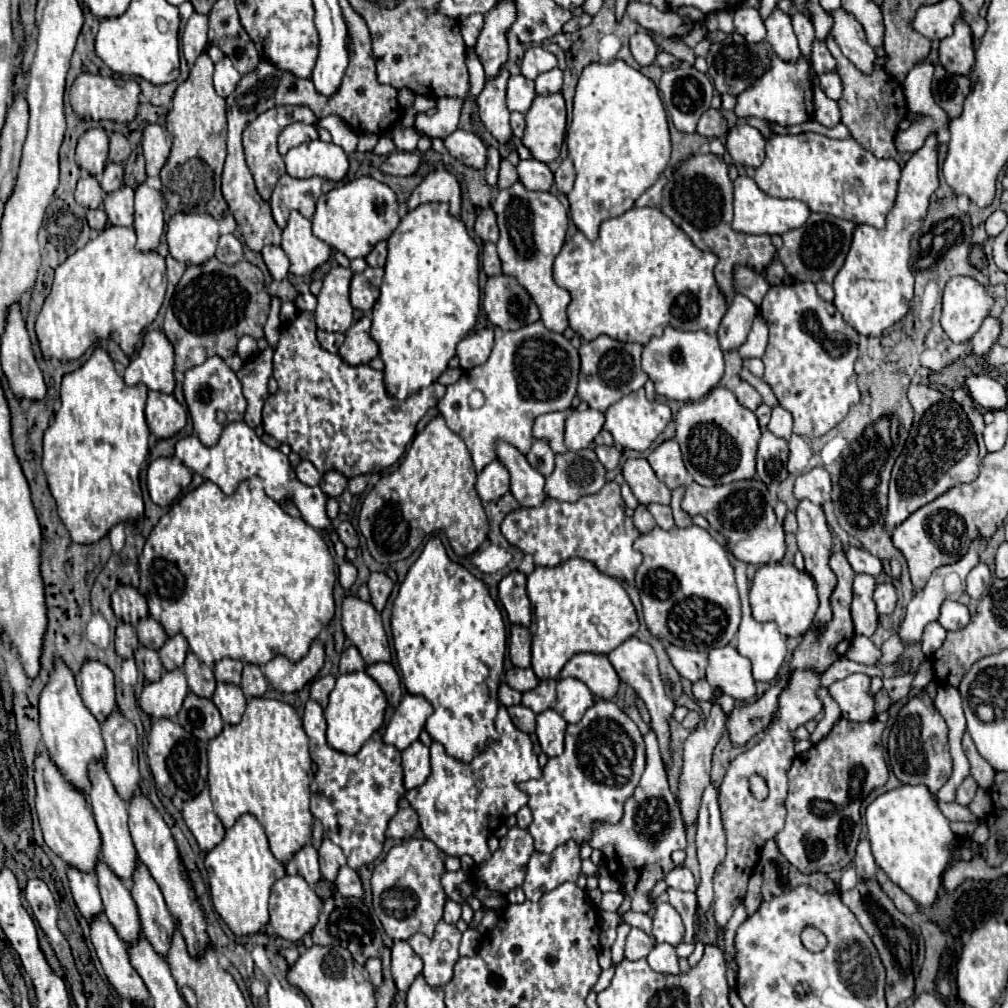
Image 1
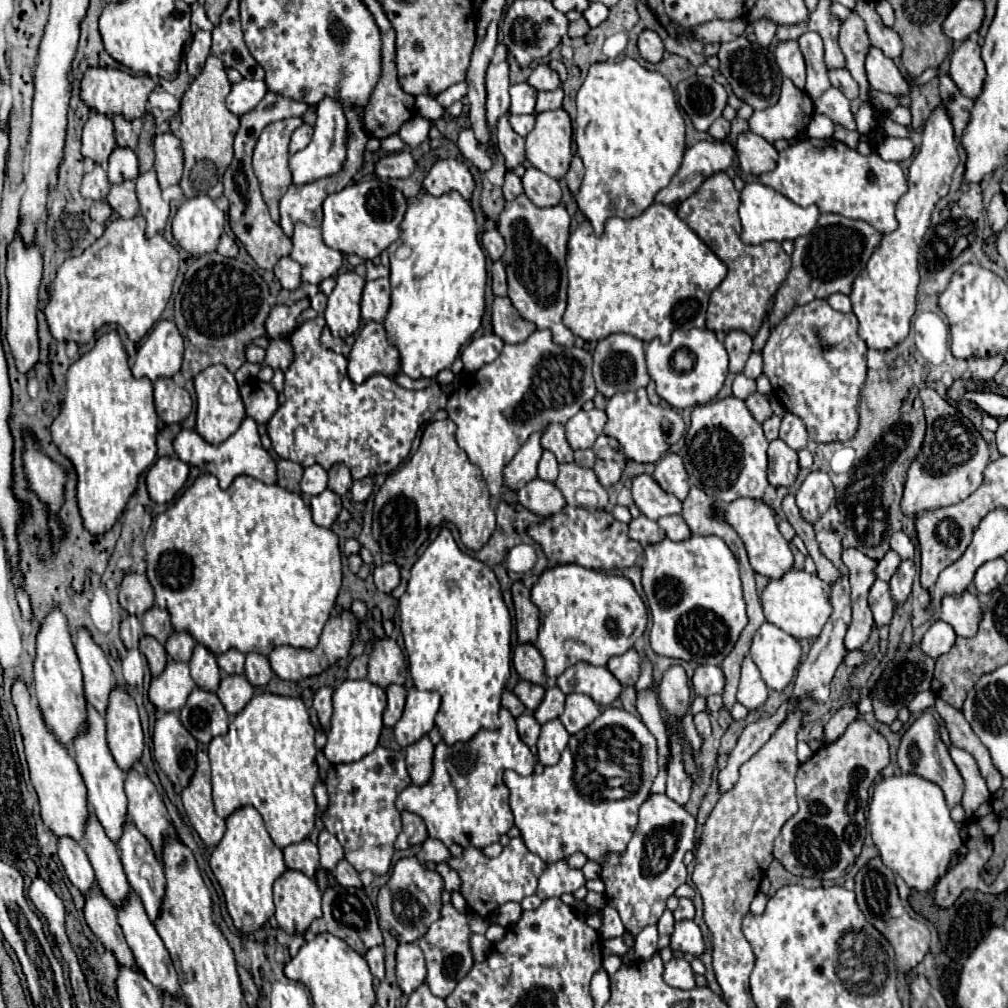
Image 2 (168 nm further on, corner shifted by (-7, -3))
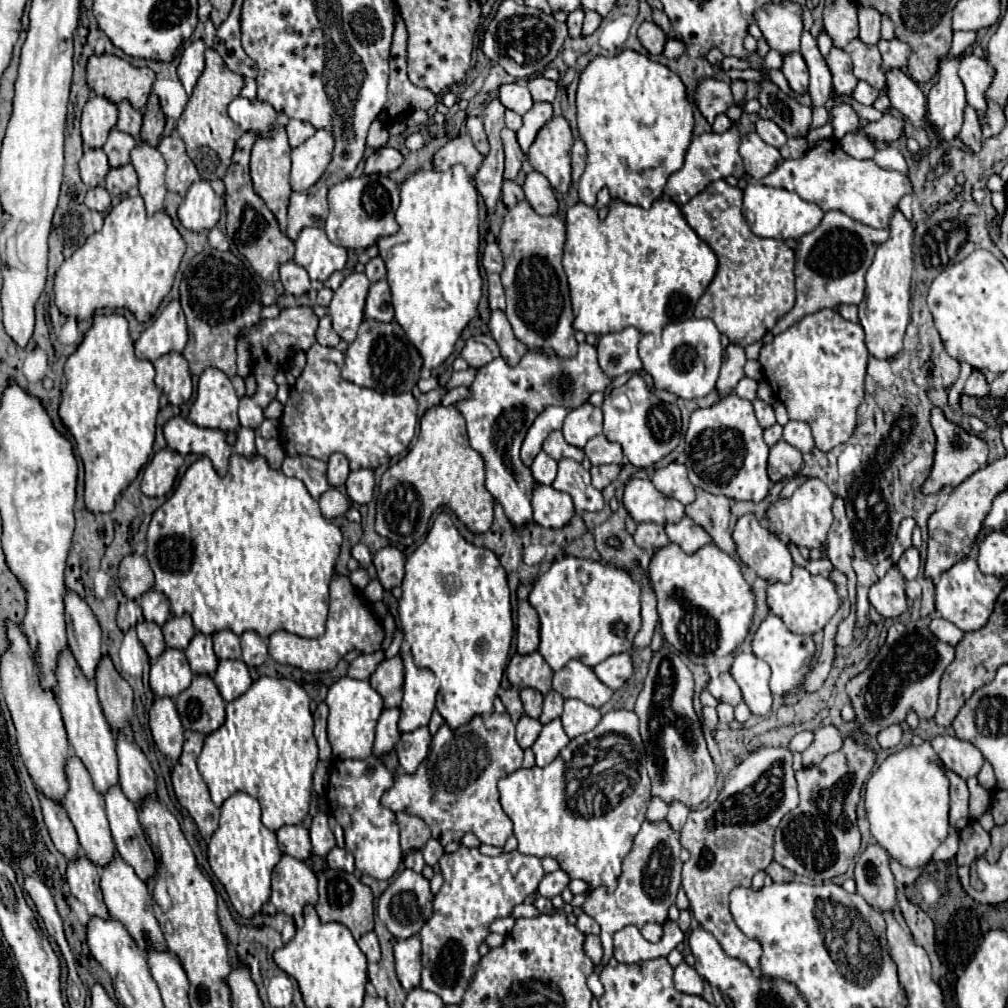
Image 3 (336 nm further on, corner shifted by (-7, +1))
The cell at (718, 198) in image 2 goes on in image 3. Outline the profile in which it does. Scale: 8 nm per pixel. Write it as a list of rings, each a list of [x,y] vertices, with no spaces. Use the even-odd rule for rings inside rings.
[[[725,181],[711,183],[705,191],[697,193],[687,205],[683,205],[683,213],[687,223],[695,229],[695,233],[715,251],[719,259],[717,273],[701,299],[695,305],[695,317],[709,317],[717,329],[729,337],[731,343],[747,347],[755,341],[761,341],[761,337],[775,327],[775,323],[793,309],[795,305],[795,255],[781,239],[761,239],[751,233],[749,225],[743,219],[741,213],[743,205],[743,191],[739,187],[731,187]]]

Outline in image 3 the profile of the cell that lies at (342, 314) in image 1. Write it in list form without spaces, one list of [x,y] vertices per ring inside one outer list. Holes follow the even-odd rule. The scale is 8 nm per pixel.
[[[351,273],[335,291],[333,301],[329,305],[333,329],[347,343],[355,341],[357,329],[363,321],[363,309],[365,309],[365,297],[367,297],[369,285],[371,283],[363,273]]]

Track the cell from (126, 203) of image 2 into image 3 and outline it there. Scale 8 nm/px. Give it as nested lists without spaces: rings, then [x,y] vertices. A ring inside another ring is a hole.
[[[131,163],[115,167],[115,169],[109,169],[107,179],[105,179],[105,189],[111,195],[127,193],[131,187],[137,187],[137,173],[135,173]]]

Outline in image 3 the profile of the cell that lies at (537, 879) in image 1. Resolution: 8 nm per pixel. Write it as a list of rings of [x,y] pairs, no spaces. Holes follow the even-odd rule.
[[[553,871],[553,873],[547,873],[541,883],[539,883],[539,889],[537,893],[545,899],[553,899],[557,895],[561,895],[561,891],[569,885],[569,877],[565,875],[565,871]]]

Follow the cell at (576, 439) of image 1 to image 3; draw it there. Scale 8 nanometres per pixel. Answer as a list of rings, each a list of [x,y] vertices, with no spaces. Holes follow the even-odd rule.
[[[585,403],[565,417],[561,431],[569,445],[585,447],[591,437],[603,431],[603,411],[591,403]]]

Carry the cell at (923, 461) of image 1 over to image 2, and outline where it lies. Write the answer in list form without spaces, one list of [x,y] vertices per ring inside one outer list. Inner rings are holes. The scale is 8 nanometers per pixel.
[[[925,387],[919,395],[925,407],[927,433],[921,451],[915,455],[907,471],[901,499],[901,511],[907,517],[915,517],[923,509],[939,509],[963,501],[983,483],[983,471],[989,463],[989,447],[985,439],[959,409],[939,397],[935,389]]]

